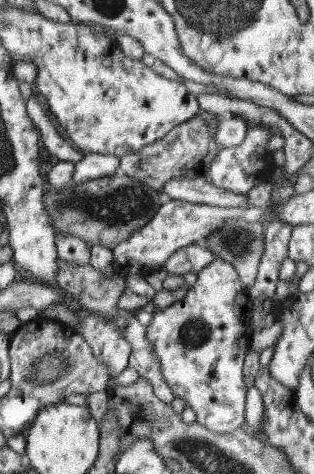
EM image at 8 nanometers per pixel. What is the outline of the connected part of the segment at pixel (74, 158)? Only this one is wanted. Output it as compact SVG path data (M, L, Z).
M32 94L27 100L26 106L30 106L30 118L34 118L34 122L38 122L38 128L42 130L42 143L46 146L48 154L53 156L54 160L70 162L74 165L80 162L84 157L84 151L82 149L76 151L57 133L55 126L43 111L35 94Z

